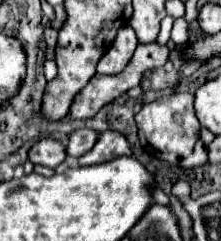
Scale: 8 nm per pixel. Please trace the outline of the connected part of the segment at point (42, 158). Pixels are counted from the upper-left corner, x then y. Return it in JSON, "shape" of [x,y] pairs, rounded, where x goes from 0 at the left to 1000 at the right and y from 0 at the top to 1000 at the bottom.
{"shape":[[[186,573],[131,622],[131,664],[149,680],[186,680],[186,689],[213,689],[213,697],[258,697],[294,656],[303,656],[294,606],[267,581],[240,581],[240,573]]]}

